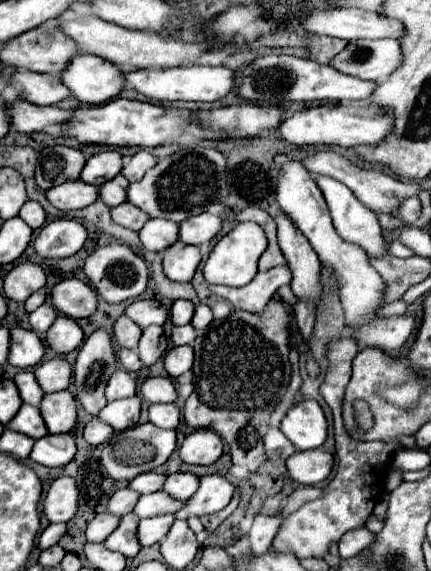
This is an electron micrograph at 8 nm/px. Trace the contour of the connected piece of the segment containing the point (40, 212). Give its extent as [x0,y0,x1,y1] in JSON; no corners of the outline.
[18,201,46,229]

